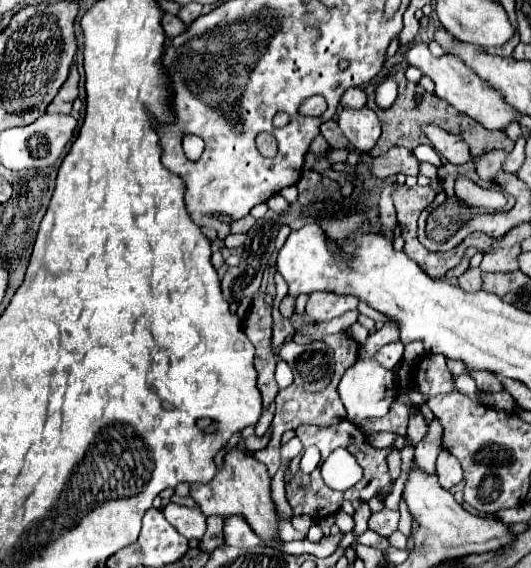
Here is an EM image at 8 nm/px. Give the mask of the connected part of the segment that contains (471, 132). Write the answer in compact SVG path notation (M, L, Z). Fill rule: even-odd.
M399 70L399 74L393 74L393 78L397 76L397 84L399 84L399 96L395 100L395 104L391 106L391 110L377 110L381 126L383 126L383 134L379 138L379 142L375 144L375 148L371 150L371 156L381 156L385 154L391 146L405 146L407 142L427 142L421 124L425 122L433 122L441 128L445 128L451 134L461 136L465 142L469 142L471 146L471 154L473 158L479 158L483 152L491 152L491 150L513 150L513 142L507 138L505 132L491 132L491 130L483 130L483 126L471 122L471 118L467 118L465 114L459 114L457 110L453 110L453 106L447 106L447 102L443 102L439 96L429 94L427 90L423 90L419 84L409 82L403 76L403 70Z

